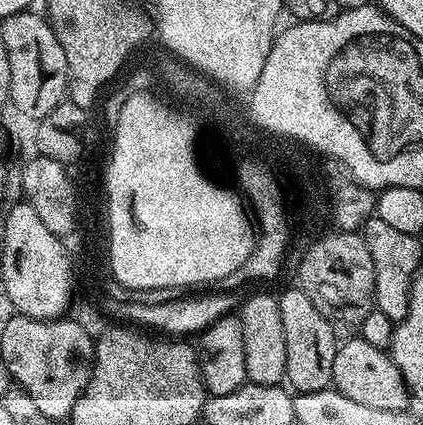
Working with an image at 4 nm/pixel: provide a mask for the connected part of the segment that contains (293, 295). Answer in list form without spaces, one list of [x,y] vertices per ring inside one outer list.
[[[293,287],[278,296],[280,319],[284,322],[284,347],[288,354],[285,383],[295,393],[319,392],[331,387],[332,362],[336,362],[340,342],[332,334],[332,326],[328,326],[324,314],[312,306],[312,298],[308,298],[301,287]]]

